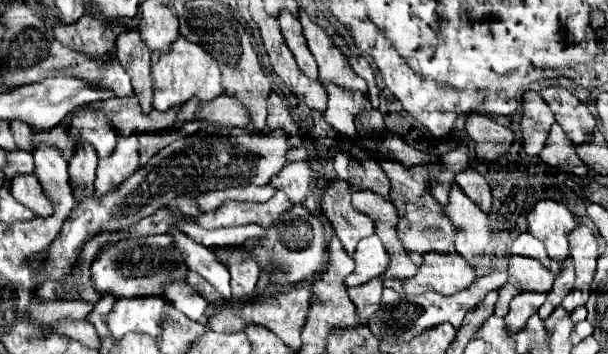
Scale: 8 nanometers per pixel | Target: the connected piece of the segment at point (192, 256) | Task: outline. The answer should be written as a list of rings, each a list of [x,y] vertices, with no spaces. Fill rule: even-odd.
[[[171,231],[171,235],[175,239],[175,247],[181,253],[185,253],[189,269],[193,269],[201,277],[205,277],[225,297],[225,301],[229,301],[231,299],[231,285],[229,285],[231,275],[229,275],[227,267],[221,261],[217,261],[215,253],[199,243],[195,243],[191,237],[187,237],[183,233]]]

